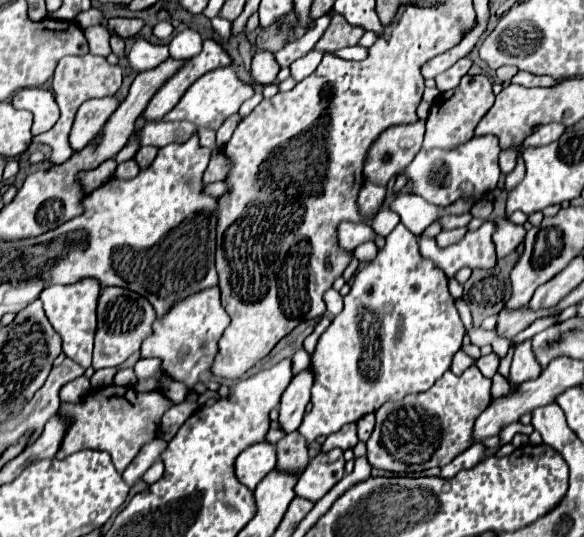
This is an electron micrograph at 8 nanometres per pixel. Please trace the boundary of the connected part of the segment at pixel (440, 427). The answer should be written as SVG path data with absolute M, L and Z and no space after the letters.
M475 364L461 376L455 376L449 370L433 384L433 388L409 394L399 402L383 404L375 412L377 424L367 440L367 460L375 468L397 474L415 474L433 466L445 466L473 444L473 422L489 402L491 380L485 378Z

